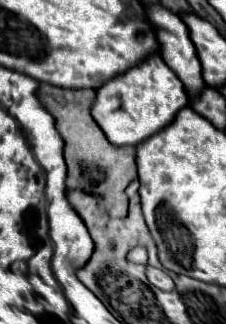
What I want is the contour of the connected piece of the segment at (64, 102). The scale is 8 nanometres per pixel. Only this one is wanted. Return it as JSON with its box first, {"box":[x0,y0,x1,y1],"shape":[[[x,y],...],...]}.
{"box":[39,83,137,217],"shape":[[[41,83],[39,97],[45,103],[47,111],[55,117],[57,129],[65,139],[65,161],[67,161],[67,187],[83,189],[101,197],[103,209],[111,217],[127,215],[127,195],[125,187],[137,179],[137,163],[133,147],[113,147],[97,121],[91,115],[95,101],[93,89],[61,89],[47,83]]]}

